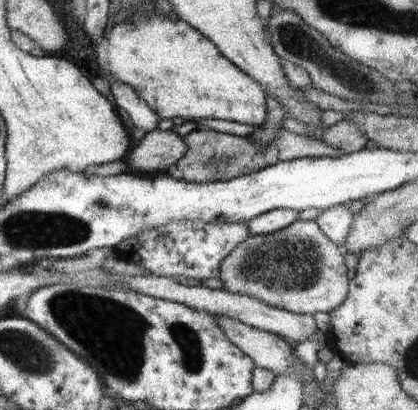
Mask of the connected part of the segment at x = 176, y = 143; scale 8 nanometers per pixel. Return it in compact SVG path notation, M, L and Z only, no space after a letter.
M154 130L134 142L124 158L128 173L136 175L162 175L170 165L177 163L185 152L185 143L180 134Z

